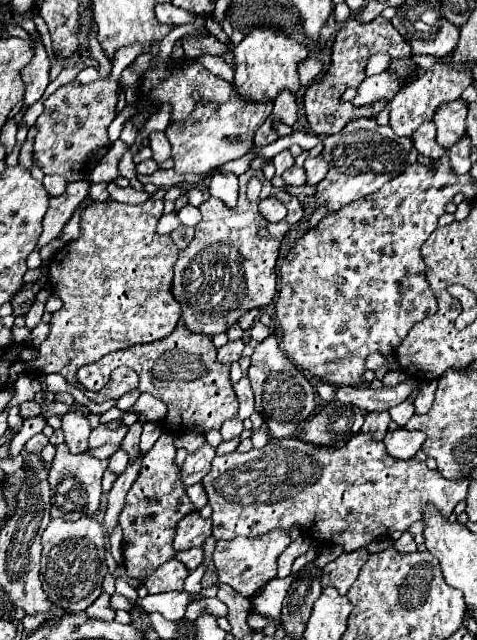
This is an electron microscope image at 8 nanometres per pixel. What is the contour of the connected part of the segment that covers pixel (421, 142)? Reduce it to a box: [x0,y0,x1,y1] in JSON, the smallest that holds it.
[411,121,445,161]

